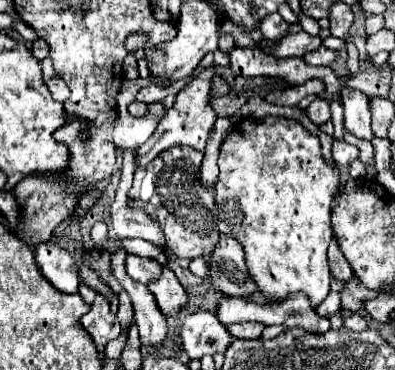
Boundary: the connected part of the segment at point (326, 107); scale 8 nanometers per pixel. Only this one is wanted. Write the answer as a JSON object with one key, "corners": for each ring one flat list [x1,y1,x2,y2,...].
{"corners":[[316,97,308,109,304,111,308,115,308,119,314,123,314,125,322,125,326,121,332,121,332,113,330,113,330,103,322,97]]}

